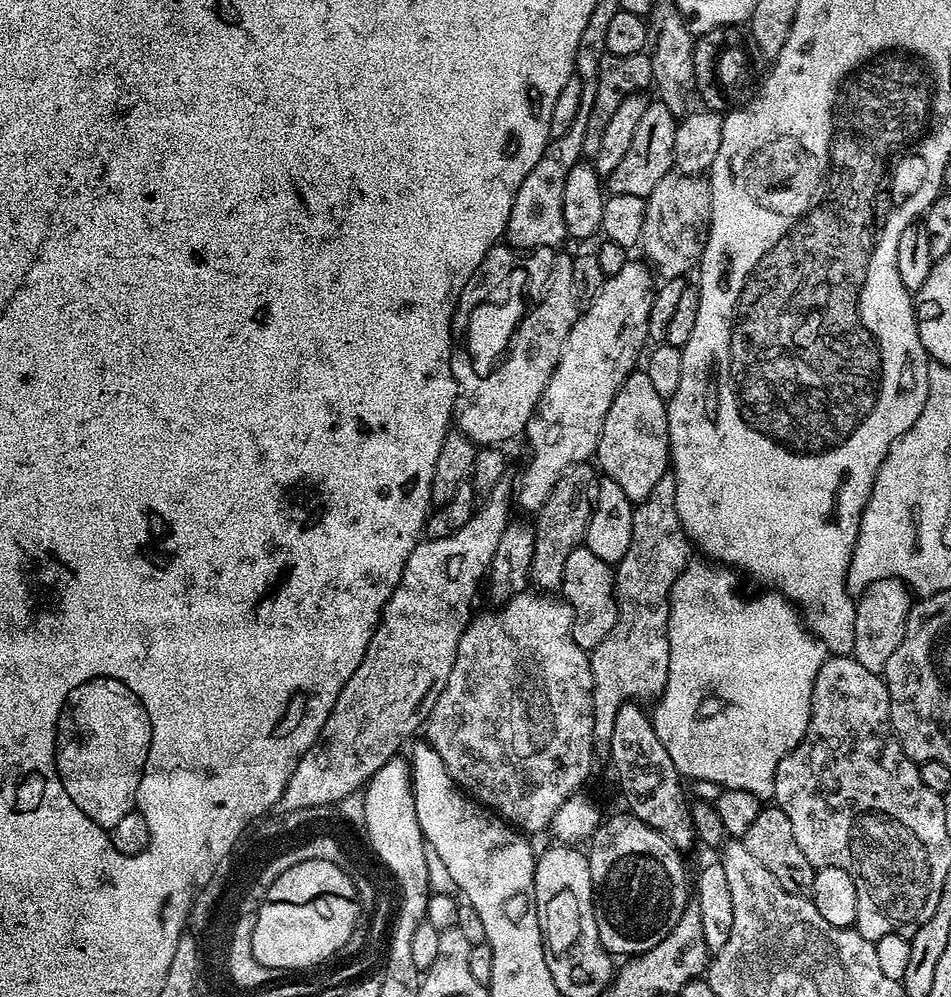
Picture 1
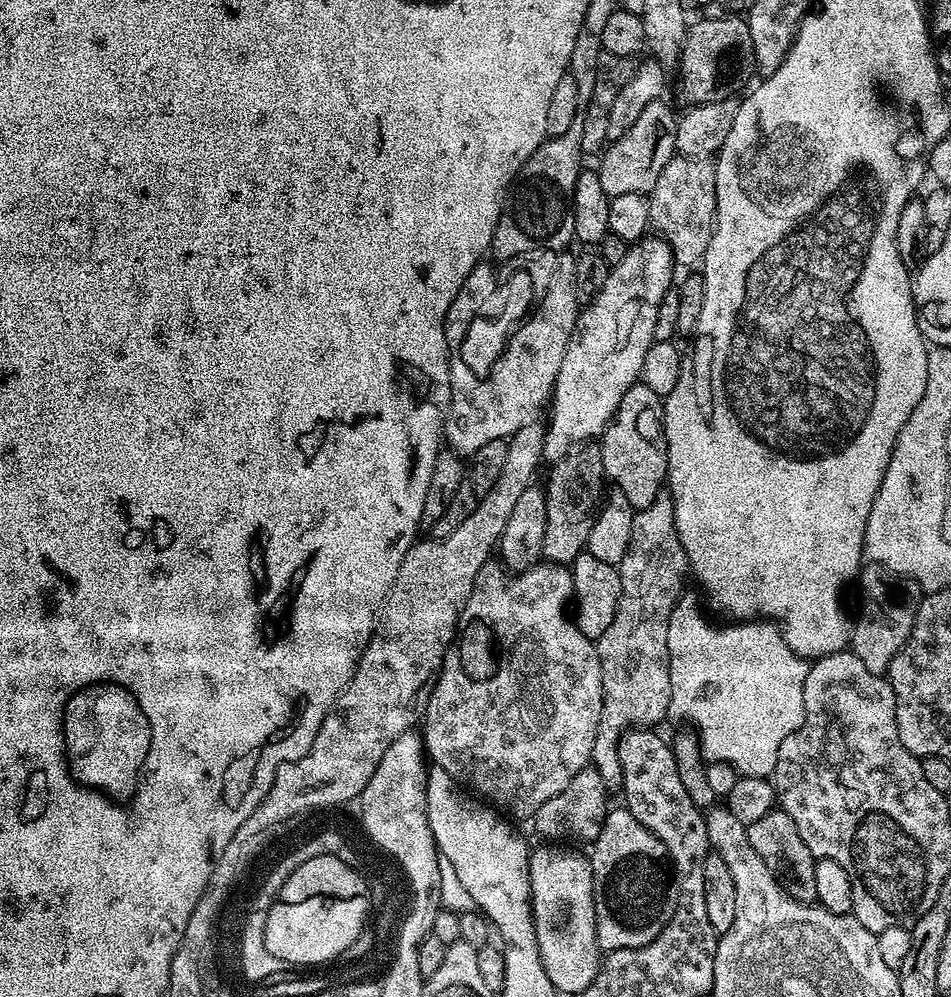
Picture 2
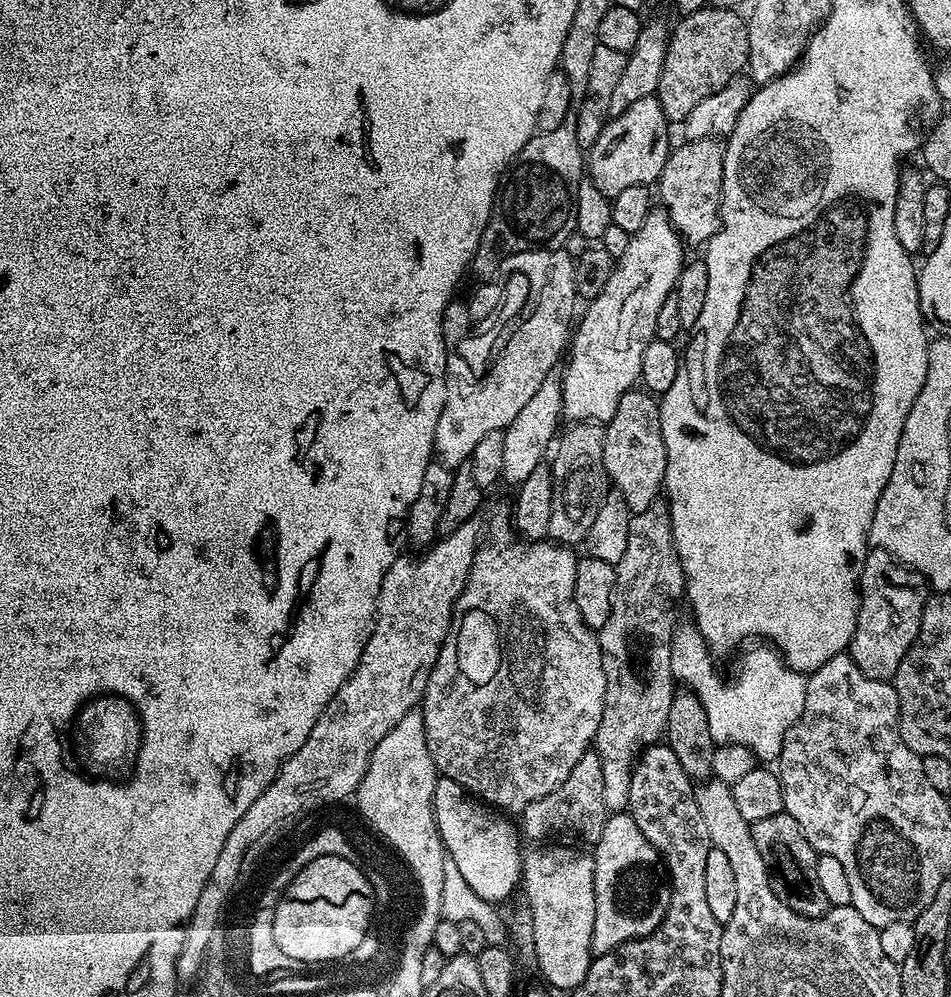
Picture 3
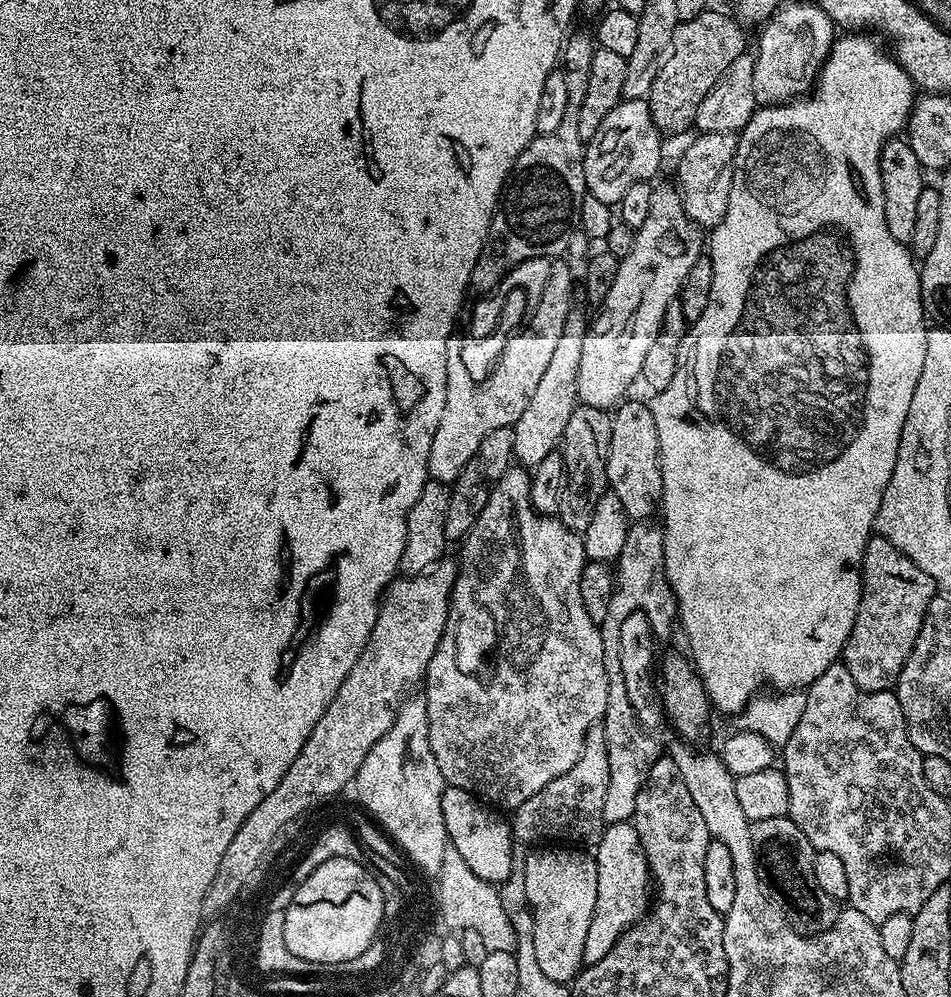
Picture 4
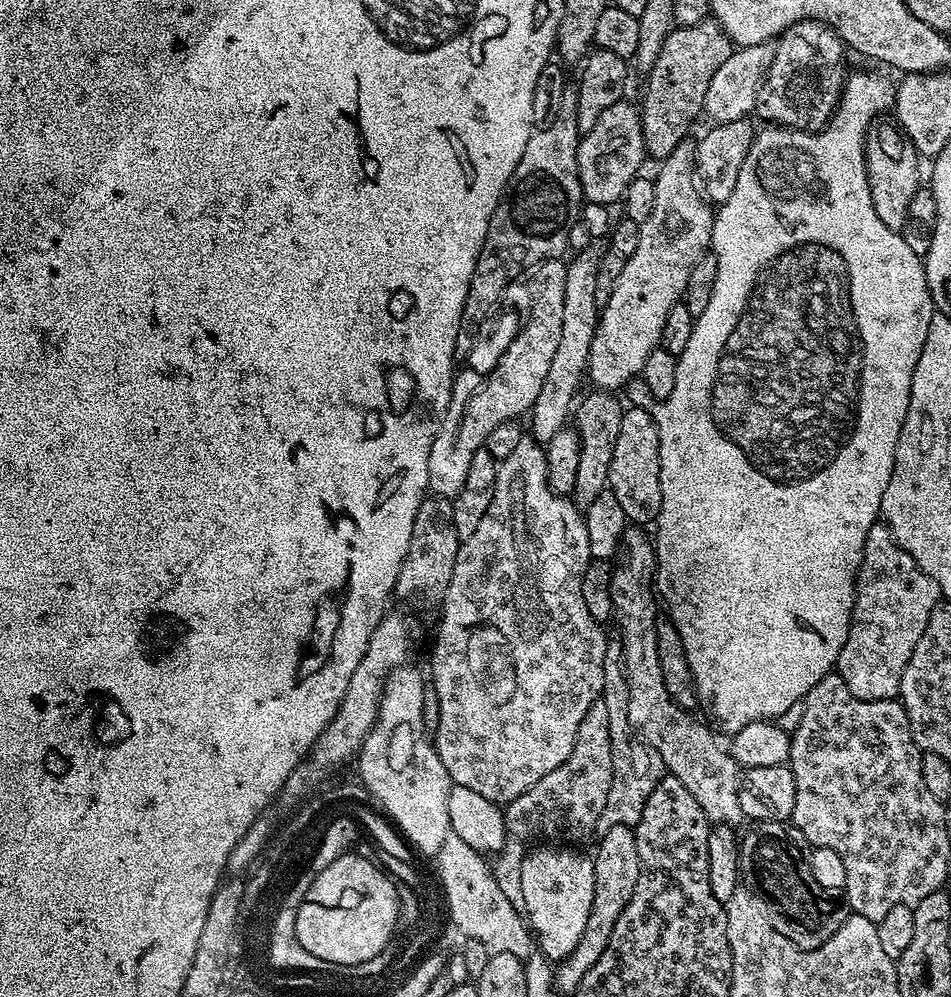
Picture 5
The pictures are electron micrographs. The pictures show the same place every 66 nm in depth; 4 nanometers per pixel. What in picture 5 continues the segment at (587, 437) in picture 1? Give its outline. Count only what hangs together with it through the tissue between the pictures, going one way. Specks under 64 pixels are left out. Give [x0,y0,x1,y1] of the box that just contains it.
[586,140,714,390]

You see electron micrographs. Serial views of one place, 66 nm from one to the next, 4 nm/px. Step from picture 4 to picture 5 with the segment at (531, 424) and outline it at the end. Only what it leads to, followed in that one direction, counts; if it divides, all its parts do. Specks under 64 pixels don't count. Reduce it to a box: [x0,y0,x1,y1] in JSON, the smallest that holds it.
[530,248,602,442]

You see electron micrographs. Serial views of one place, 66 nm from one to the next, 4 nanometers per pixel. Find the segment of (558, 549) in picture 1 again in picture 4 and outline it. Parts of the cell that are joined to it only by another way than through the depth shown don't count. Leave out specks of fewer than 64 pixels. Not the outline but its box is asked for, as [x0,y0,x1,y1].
[558,403,611,534]

